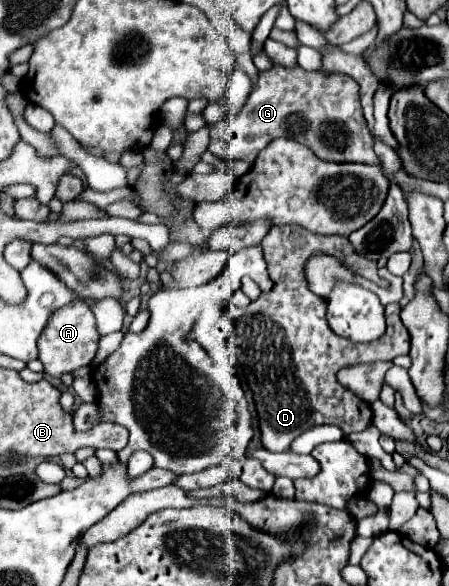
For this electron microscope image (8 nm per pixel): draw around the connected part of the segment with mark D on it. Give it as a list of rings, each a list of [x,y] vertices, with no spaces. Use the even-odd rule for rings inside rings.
[[[272,226],[262,240],[262,248],[274,288],[260,294],[260,298],[250,302],[246,308],[228,310],[234,324],[230,350],[236,354],[246,382],[254,392],[262,444],[270,452],[286,452],[294,438],[320,424],[336,424],[344,430],[344,436],[362,432],[372,422],[370,404],[364,404],[354,392],[340,386],[336,372],[342,366],[394,360],[400,354],[408,354],[410,334],[400,320],[401,306],[398,303],[385,306],[388,330],[382,338],[370,344],[348,342],[330,330],[326,322],[326,302],[308,290],[302,272],[304,264],[310,254],[322,250],[340,258],[346,256],[346,264],[358,270],[362,276],[378,278],[376,262],[356,254],[346,236],[312,234],[302,226]]]

